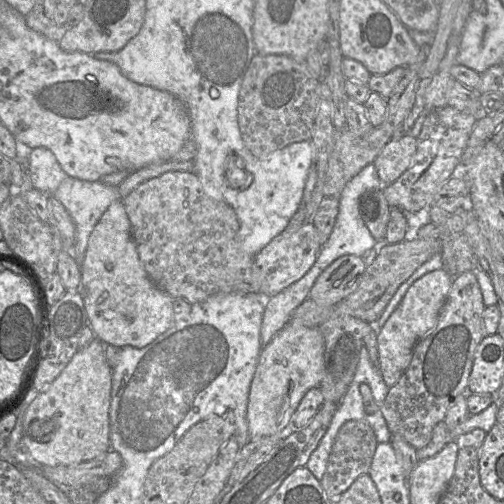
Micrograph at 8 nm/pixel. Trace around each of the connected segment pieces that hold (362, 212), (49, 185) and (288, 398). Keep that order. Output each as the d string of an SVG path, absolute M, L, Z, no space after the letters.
M382 189L368 190L358 197L359 215L378 243L386 243L390 210Z
M33 148L28 159L28 184L53 196L67 177L55 155L48 148Z
M286 325L265 346L251 383L247 423L250 439L282 432L305 393L319 387L323 377L324 339L318 327Z

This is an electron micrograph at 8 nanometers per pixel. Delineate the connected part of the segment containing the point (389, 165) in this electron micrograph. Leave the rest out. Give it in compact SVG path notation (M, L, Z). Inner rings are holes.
M409 134L386 143L373 162L384 185L393 183L410 167L416 148L417 140Z

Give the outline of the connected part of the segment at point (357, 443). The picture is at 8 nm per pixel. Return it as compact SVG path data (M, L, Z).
M349 420L340 427L320 481L329 501L346 491L360 475L368 473L377 444L372 428L364 421Z

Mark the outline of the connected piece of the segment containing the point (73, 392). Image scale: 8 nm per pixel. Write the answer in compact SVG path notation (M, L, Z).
M95 337L91 343L73 356L68 365L60 373L60 375L51 383L44 391L40 392L36 398L28 406L24 414L24 425L22 431L22 444L29 454L35 459L40 466L65 466L82 463L93 460L111 449L110 444L110 405L112 390L112 369L105 356L105 344Z

